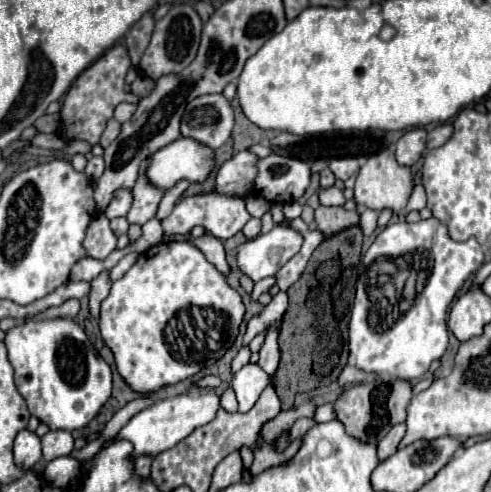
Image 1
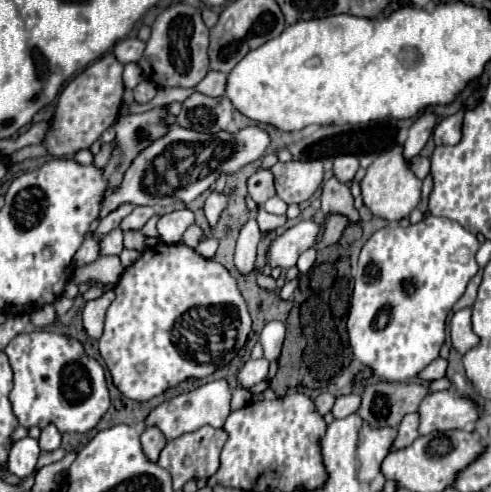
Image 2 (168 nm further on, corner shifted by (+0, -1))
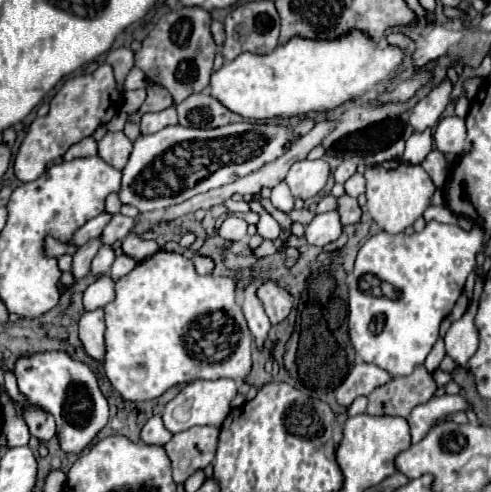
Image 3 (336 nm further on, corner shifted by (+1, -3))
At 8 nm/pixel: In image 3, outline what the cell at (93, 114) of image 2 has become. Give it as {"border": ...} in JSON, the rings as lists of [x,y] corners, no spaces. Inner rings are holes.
{"border":[[[102,64],[90,74],[82,74],[64,82],[64,86],[58,90],[58,94],[50,102],[48,116],[36,118],[26,128],[26,138],[14,162],[16,178],[20,182],[36,180],[46,170],[48,162],[62,158],[72,144],[80,142],[86,136],[92,136],[98,126],[108,124],[110,118],[116,114],[110,110],[112,108],[116,110],[120,104],[122,104],[122,92],[118,90],[118,82],[114,78],[114,70],[110,68],[110,64]]]}

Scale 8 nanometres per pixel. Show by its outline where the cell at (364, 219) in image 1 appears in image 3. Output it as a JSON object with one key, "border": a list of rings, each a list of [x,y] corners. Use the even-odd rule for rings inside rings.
{"border":[[[344,194],[344,196],[340,196],[336,202],[338,202],[336,210],[338,210],[340,220],[342,220],[342,224],[344,224],[344,226],[346,226],[346,224],[356,224],[356,222],[360,222],[362,210],[360,210],[360,206],[358,206],[356,198],[352,198],[352,196]]]}

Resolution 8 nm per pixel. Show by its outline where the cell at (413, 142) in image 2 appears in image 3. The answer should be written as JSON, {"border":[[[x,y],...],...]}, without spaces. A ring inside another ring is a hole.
{"border":[[[450,80],[440,84],[438,88],[434,88],[426,98],[422,98],[412,114],[410,114],[410,124],[414,128],[414,132],[424,132],[428,128],[434,128],[448,104],[448,96],[452,92],[452,84]]]}

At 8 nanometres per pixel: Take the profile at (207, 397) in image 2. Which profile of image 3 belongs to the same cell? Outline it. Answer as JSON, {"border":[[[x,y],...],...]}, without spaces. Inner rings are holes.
{"border":[[[220,378],[220,380],[196,380],[192,384],[188,384],[176,398],[172,398],[164,412],[162,412],[162,420],[164,426],[176,434],[182,430],[188,430],[192,426],[216,426],[220,428],[222,422],[226,420],[226,416],[230,414],[230,402],[236,396],[236,382],[230,378]]]}

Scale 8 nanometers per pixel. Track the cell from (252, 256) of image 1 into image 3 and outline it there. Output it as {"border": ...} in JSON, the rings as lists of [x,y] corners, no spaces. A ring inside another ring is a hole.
{"border":[[[336,210],[318,214],[310,224],[304,226],[304,238],[306,238],[306,244],[310,246],[324,248],[326,244],[334,242],[340,234],[342,234],[342,224],[340,224],[340,216]]]}

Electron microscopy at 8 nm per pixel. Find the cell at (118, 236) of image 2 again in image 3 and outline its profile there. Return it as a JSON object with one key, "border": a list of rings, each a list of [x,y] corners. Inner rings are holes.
{"border":[[[104,244],[100,250],[98,250],[98,254],[94,256],[94,260],[92,260],[92,274],[106,274],[108,270],[110,270],[110,266],[112,266],[112,262],[114,262],[114,258],[116,258],[116,254],[114,254],[114,248],[112,246],[108,246],[108,244]]]}

